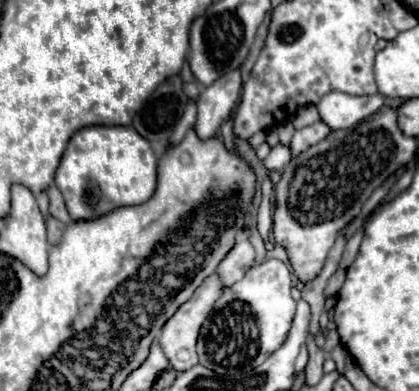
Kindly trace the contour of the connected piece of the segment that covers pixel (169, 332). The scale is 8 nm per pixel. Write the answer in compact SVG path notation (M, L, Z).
M213 274L209 276L193 294L191 300L187 300L177 312L173 318L169 318L169 322L163 326L163 332L159 336L159 346L163 348L163 354L167 356L169 364L173 370L177 372L185 372L189 368L193 368L199 360L197 360L197 354L195 354L195 342L197 342L197 336L199 336L199 328L201 324L205 322L209 310L213 308L213 304L217 302L217 298L221 296L223 292L223 286L219 282L219 278Z

